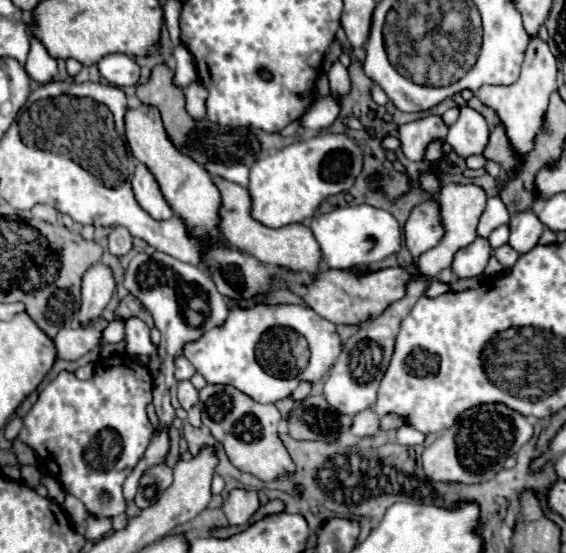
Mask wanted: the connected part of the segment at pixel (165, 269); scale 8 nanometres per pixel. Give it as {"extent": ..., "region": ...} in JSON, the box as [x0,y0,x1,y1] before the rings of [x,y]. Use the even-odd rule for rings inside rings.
{"extent":[124,252,228,500],"region":[[[138,252],[128,268],[126,268],[126,276],[124,276],[124,286],[130,294],[134,294],[142,306],[152,314],[156,328],[162,332],[162,342],[158,346],[160,350],[160,374],[154,380],[154,408],[156,414],[160,418],[160,426],[162,430],[158,434],[154,434],[146,454],[140,458],[138,466],[130,472],[130,476],[124,482],[124,498],[126,500],[134,500],[134,494],[138,490],[138,480],[142,476],[142,472],[154,464],[162,464],[166,454],[168,454],[168,426],[174,420],[174,408],[170,404],[170,386],[176,384],[174,380],[174,358],[182,354],[182,346],[188,342],[196,342],[204,332],[212,330],[212,328],[220,328],[226,322],[228,316],[228,304],[226,300],[220,296],[220,292],[214,288],[214,282],[210,280],[210,276],[206,276],[206,272],[202,268],[196,268],[192,264],[184,264],[164,252],[154,252],[152,256],[144,256],[144,252]],[[190,314],[198,314],[200,316],[200,326],[190,326],[186,316]]]}

